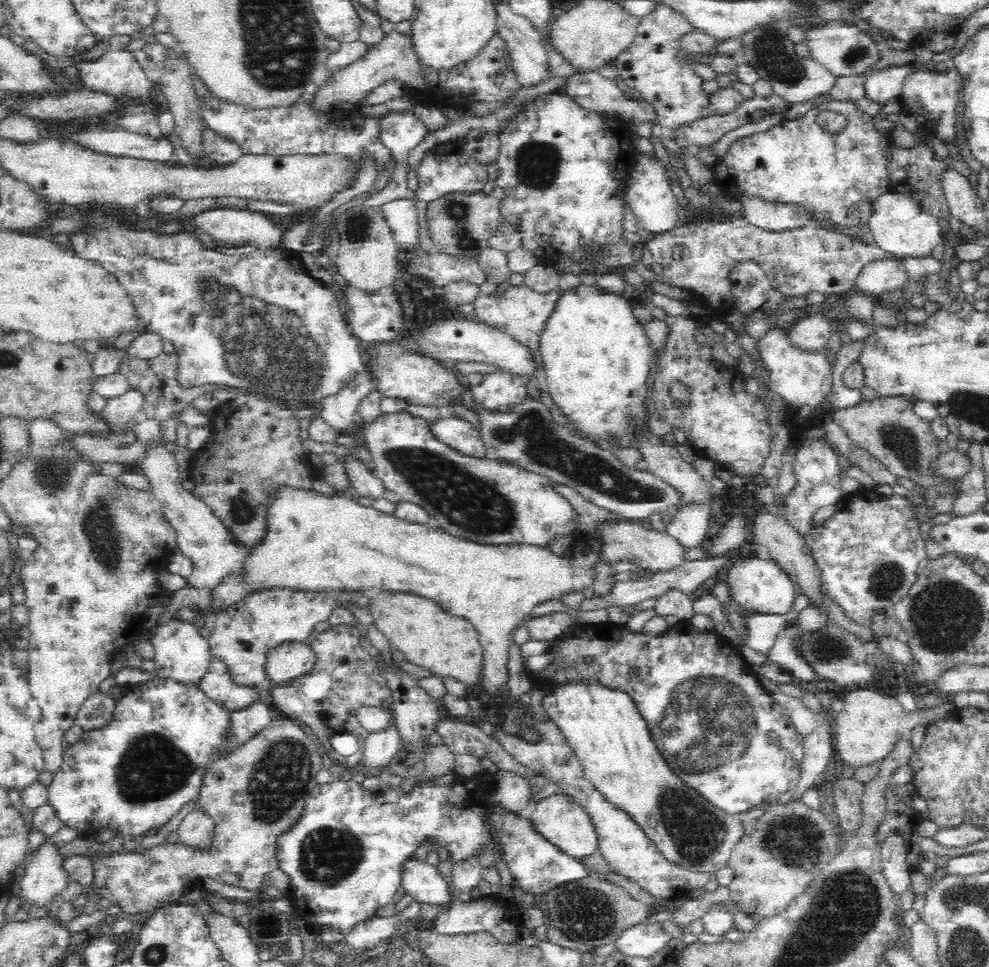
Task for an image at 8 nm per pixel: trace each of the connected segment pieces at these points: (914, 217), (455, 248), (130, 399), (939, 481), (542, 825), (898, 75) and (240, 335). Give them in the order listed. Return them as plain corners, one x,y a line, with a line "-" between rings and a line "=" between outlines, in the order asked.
886,192
872,202
868,219
868,232
874,235
876,246
897,260
920,258
931,254
932,249
943,243
942,226
918,200
907,193
=
482,192
476,195
453,193
428,204
427,222
430,222
430,226
428,226
430,228
429,238
436,246
436,250
440,253
451,255
476,257
480,251
489,247
488,240
495,236
499,230
502,221
500,213
501,204
502,202
=
128,387
126,392
107,399
106,408
101,415
111,425
126,427
132,425
132,418
143,408
144,393
134,387
=
877,395
872,400
861,400
855,406
832,410
831,417
835,423
843,428
849,438
880,460
894,476
902,476
902,478
910,480
912,484
916,484
916,486
926,492
928,490
945,491
954,500
959,497
959,480
944,476
936,469
936,460
941,456
938,449
940,439
934,435
930,421
924,420
916,414
913,399
899,396
881,397
=
554,794
542,800
532,812
532,826
544,837
554,843
564,854
577,859
584,859
599,852
598,833
586,809
569,800
564,795
=
891,64
888,68
871,72
866,77
866,97
881,105
892,98
898,98
910,68
=
90,204
80,212
80,230
69,234
68,243
76,252
76,256
86,258
86,260
96,260
100,264
104,264
104,268
108,268
112,274
116,274
120,278
120,282
124,284
132,294
135,300
140,317
143,319
143,330
160,333
162,339
170,340
174,344
174,348
178,351
178,382
182,388
190,388
204,384
217,385
218,387
230,388
237,395
264,396
272,398
272,396
280,396
284,401
321,401
336,394
343,386
346,386
356,371
362,365
360,362
360,352
358,352
357,338
351,333
345,321
345,314
340,311
340,304
334,292
328,288
322,281
315,279
310,275
300,258
300,252
294,250
284,250
282,248
275,249
257,249
255,252
243,254
222,254
218,250
206,250
200,242
200,238
193,234
193,230
180,231
176,234
168,234
168,242
166,242
166,234
164,232
156,232
152,228
146,230
138,230
136,222
132,222
130,218
120,218
120,214
116,214
112,207
100,204

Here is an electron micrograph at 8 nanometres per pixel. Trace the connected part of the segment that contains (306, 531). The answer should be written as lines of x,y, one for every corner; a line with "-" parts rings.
280,490
276,502
268,508
268,534
262,545
252,550
248,558
248,575
244,580
228,578
212,592
212,608
222,605
240,606
243,596
272,586
290,587
292,590
338,591
340,589
369,590
374,593
414,593
437,602
454,616
464,617
475,625
485,649
485,678
482,686
490,694
505,695
508,672
506,670
509,636
524,624
529,613
539,603
559,599
566,590
582,590
592,586
587,568
600,556
601,544
586,540
575,547
571,557
560,557
552,552
528,545
512,544
488,546
476,544
448,534
443,529
412,524
394,515
385,515
349,500
343,494
326,496
316,491

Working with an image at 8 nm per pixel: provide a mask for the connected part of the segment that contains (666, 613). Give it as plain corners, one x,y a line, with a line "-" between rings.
670,590
670,592
658,597
652,610
658,618
669,619
670,621
676,619
690,621
691,618
698,615
695,612
695,600
676,590

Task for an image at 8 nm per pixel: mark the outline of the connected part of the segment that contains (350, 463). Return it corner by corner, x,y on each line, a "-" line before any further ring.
352,457
347,458
344,463
346,463
346,473
350,477
351,488
354,488
359,496
374,500
383,497
386,488
375,472
370,471
366,465

